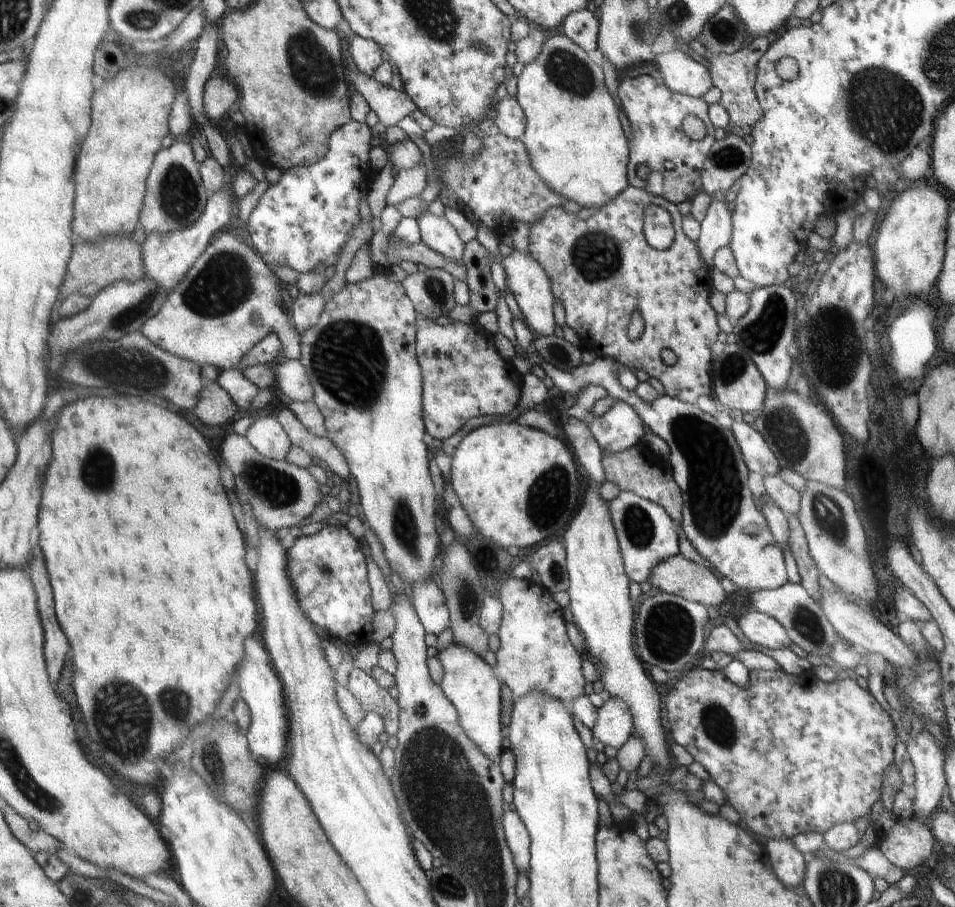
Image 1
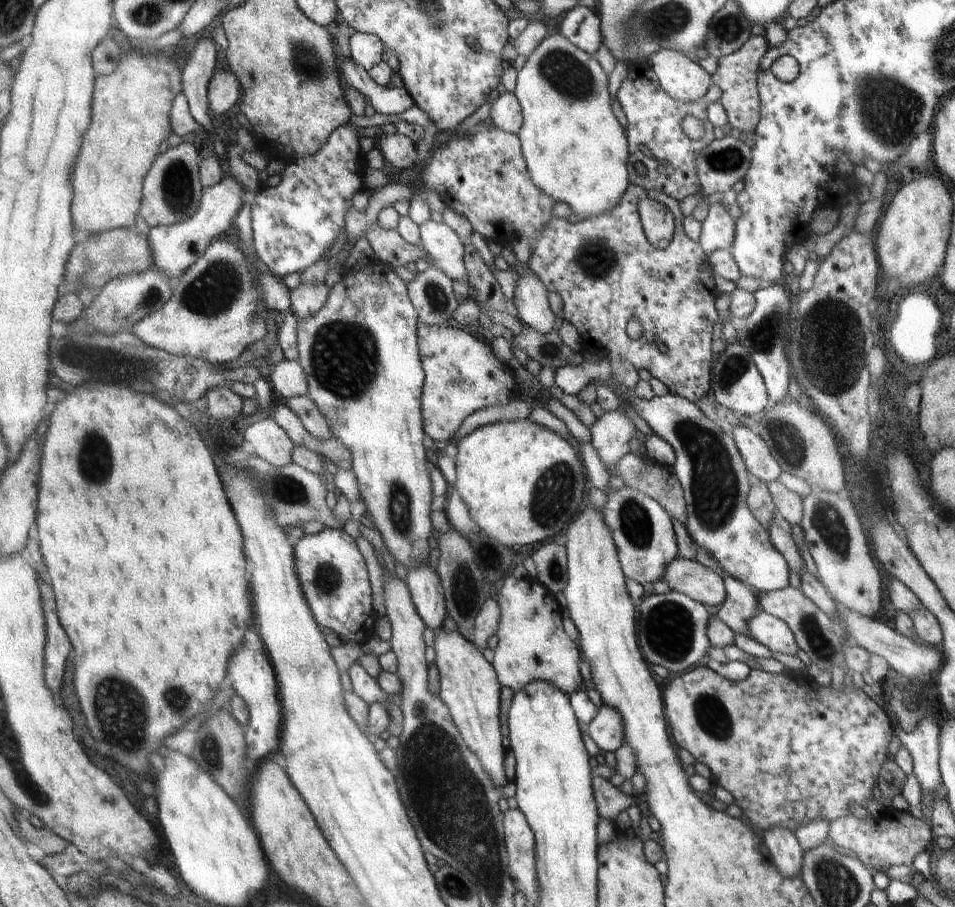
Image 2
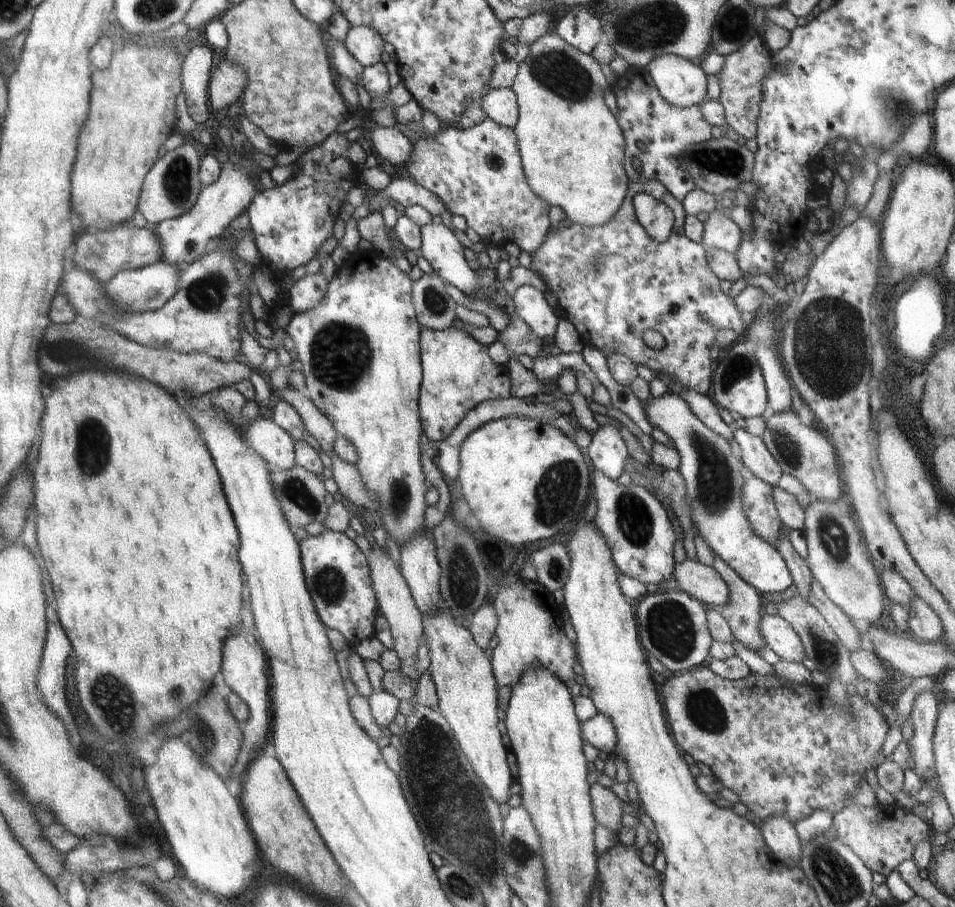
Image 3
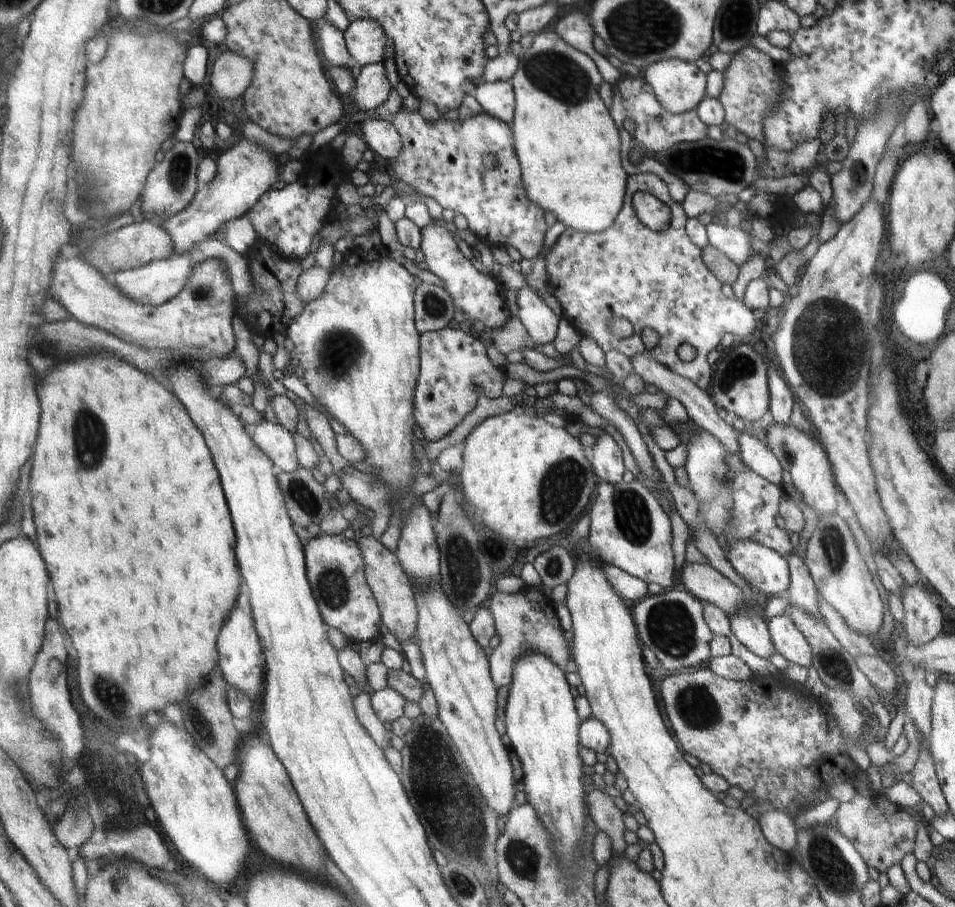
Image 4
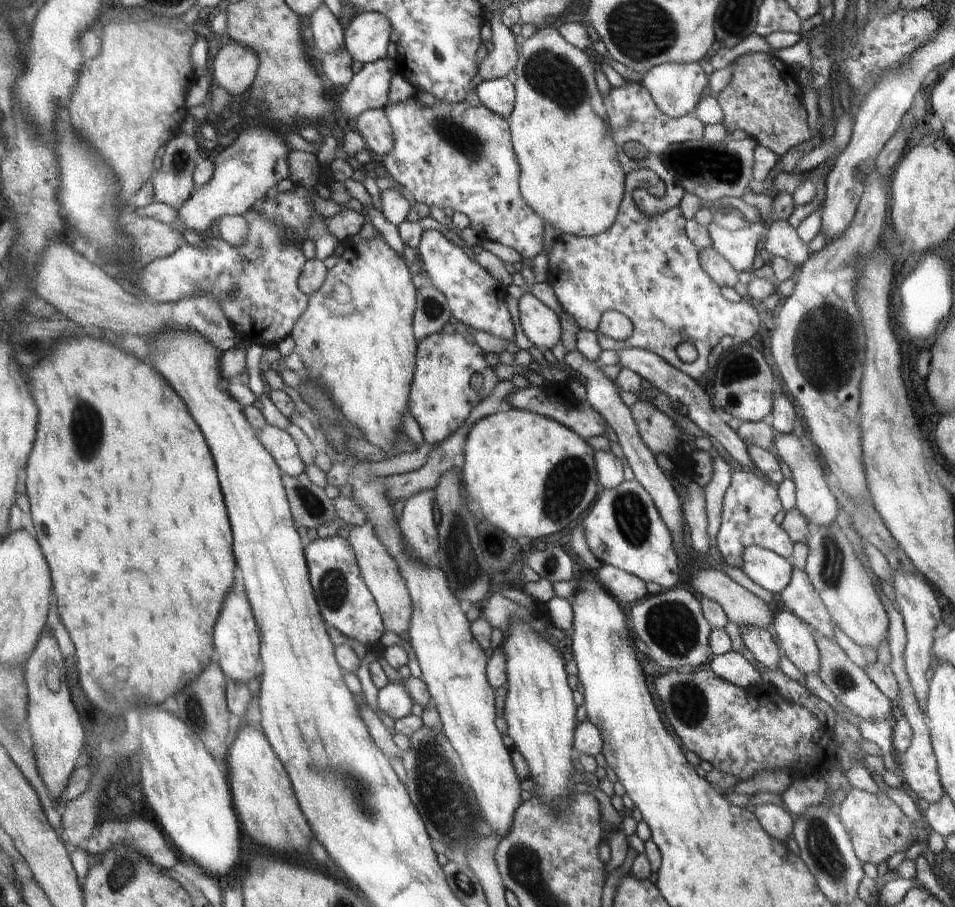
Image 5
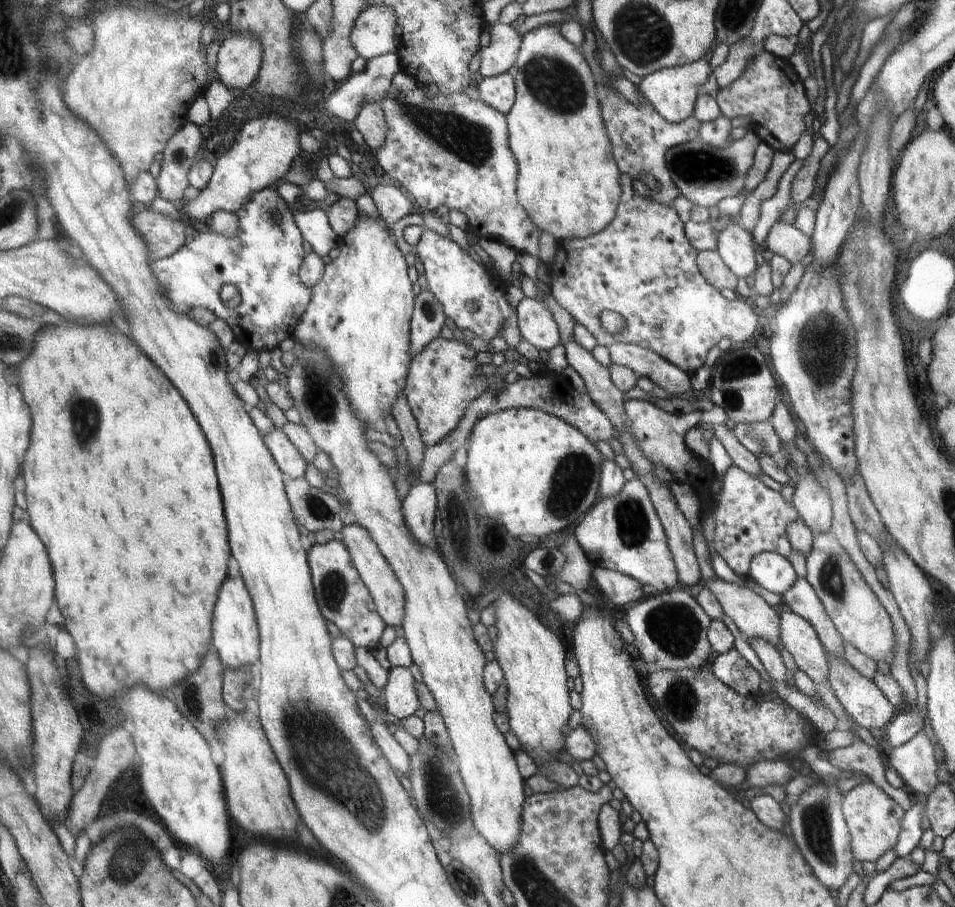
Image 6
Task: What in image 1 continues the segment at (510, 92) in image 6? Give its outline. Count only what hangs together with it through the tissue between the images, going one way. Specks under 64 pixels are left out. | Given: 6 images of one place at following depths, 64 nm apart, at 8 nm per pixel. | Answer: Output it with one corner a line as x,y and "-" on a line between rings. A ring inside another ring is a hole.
509,96
500,100
496,106
495,124
499,129
498,132
509,136
514,140
522,140
525,135
526,123
525,111
518,104
517,99

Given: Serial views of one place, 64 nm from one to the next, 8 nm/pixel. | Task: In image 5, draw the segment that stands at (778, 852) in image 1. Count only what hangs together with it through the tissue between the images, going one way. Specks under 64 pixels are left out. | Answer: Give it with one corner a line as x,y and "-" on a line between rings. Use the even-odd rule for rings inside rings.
758,804
754,807
754,814
762,822
762,828
770,832
770,836
778,838
780,842
787,844
789,836
792,835
794,822
792,817
782,806
776,804

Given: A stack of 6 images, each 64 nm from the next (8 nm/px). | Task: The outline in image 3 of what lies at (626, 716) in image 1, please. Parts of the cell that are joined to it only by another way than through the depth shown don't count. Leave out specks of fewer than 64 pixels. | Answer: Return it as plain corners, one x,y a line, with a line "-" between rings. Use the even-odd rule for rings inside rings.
602,712
582,723
582,736
586,736
586,742
594,745
601,755
617,752
618,732
612,720

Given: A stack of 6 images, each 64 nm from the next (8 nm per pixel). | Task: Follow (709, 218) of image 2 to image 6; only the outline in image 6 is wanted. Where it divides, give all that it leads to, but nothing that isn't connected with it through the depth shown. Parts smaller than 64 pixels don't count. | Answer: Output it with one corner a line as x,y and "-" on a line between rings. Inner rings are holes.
734,222
716,232
718,232
716,250
720,253
722,260
729,265
737,278
750,280
750,274
757,269
752,233

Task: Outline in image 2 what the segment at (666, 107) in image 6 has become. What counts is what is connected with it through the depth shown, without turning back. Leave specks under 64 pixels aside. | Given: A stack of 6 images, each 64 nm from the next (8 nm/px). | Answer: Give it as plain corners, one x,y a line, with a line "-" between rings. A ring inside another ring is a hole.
660,50
649,60
662,88
678,102
692,102
706,94
710,88
710,76
682,52

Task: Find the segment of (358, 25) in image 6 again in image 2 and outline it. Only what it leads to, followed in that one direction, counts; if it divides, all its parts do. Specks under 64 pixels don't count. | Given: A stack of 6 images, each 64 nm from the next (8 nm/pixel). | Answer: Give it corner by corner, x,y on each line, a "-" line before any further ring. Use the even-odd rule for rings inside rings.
356,32
350,36
348,42
351,58
366,72
370,72
376,64
380,64
385,59
385,46
372,34

